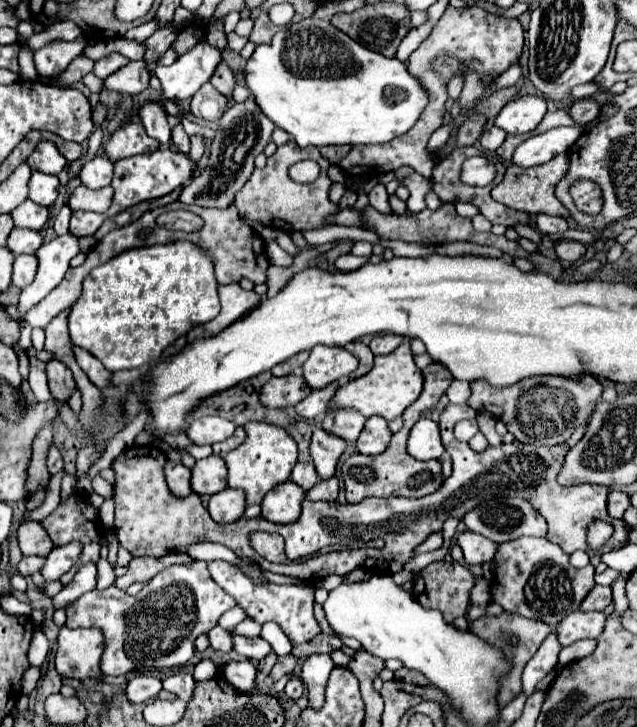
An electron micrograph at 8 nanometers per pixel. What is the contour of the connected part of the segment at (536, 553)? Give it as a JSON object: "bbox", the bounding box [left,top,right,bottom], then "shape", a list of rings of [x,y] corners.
{"bbox":[492,538,594,628],"shape":[[[518,538],[498,544],[494,560],[498,564],[498,572],[492,582],[494,600],[506,612],[516,612],[524,618],[546,622],[552,628],[570,612],[578,610],[582,600],[594,588],[592,564],[584,568],[570,566],[568,554],[546,538]]]}

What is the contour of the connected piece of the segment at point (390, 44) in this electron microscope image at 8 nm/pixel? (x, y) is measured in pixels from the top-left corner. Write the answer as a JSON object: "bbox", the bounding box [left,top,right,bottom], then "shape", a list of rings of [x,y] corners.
{"bbox":[330,2,410,58],"shape":[[[378,2],[374,6],[362,6],[350,14],[336,14],[336,16],[332,16],[330,22],[338,30],[346,32],[358,44],[392,58],[396,54],[398,44],[410,30],[410,12],[406,10],[404,4],[398,4],[398,2]]]}

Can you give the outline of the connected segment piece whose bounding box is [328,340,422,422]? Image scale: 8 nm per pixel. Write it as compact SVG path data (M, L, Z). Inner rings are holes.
M404 340L392 354L386 356L376 356L374 358L374 366L368 374L348 380L346 384L342 384L334 398L330 400L328 408L330 410L338 410L338 408L354 408L358 410L364 418L370 416L382 416L388 422L402 416L402 412L418 400L422 392L422 372L416 368L414 364L414 356L410 350L410 342Z

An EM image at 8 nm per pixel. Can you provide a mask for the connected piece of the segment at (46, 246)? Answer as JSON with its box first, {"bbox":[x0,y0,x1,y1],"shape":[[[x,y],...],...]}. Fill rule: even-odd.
{"bbox":[18,234,78,318],"shape":[[[64,234],[58,236],[50,242],[44,242],[38,252],[38,274],[34,278],[34,282],[24,288],[20,292],[20,300],[18,300],[18,314],[20,318],[24,318],[24,314],[36,306],[52,288],[56,288],[60,284],[60,280],[64,278],[66,270],[70,268],[70,260],[78,254],[78,238],[72,234]]]}

